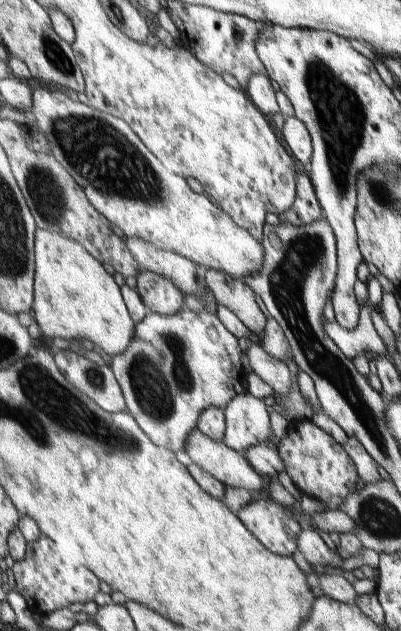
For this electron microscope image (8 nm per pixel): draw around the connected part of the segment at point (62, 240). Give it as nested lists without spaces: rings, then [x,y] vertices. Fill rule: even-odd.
[[[37,228],[37,282],[31,314],[45,340],[87,340],[107,356],[121,356],[137,336],[137,324],[125,310],[119,288],[103,266],[67,236]]]

